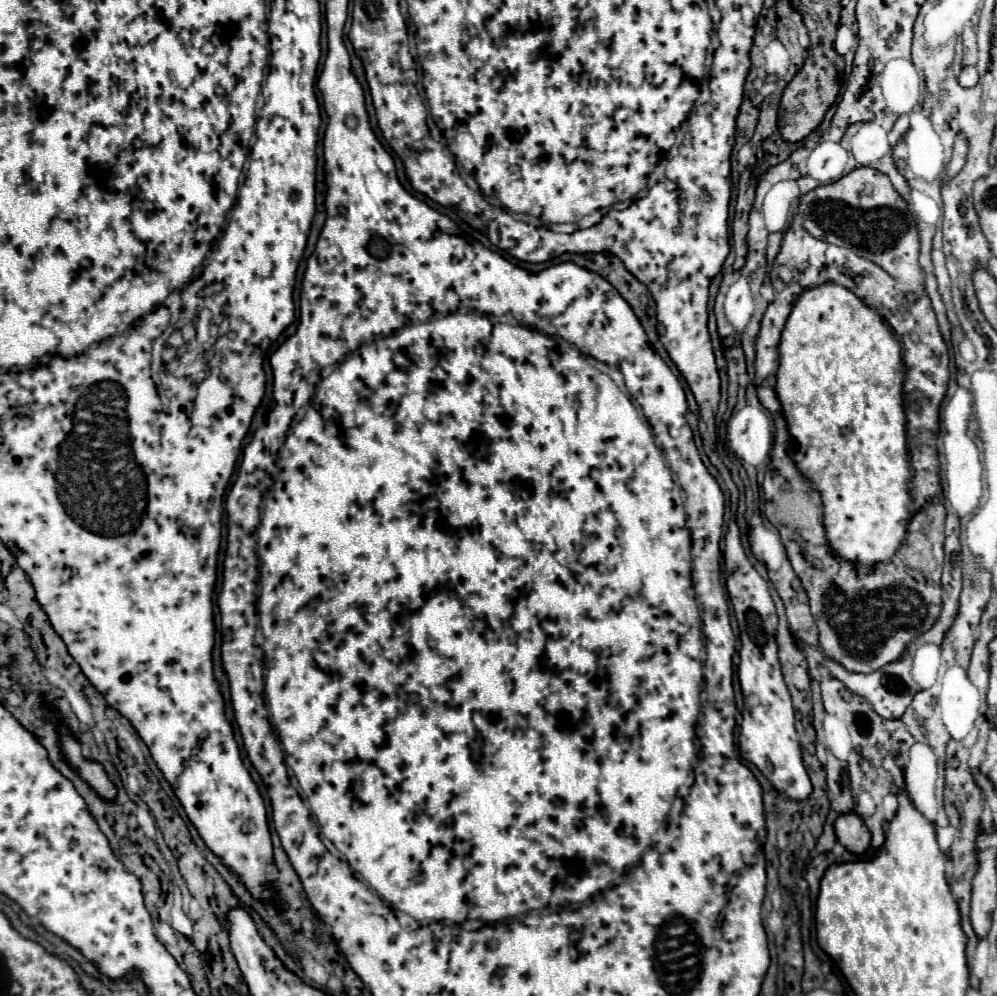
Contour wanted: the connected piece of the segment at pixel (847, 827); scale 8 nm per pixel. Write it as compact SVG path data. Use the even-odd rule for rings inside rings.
M855 811L839 815L835 821L835 835L839 843L851 853L863 853L871 843L871 833Z

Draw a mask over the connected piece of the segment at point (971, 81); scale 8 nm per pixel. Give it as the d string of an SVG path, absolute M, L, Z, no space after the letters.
M963 67L961 75L959 75L959 85L961 87L975 87L977 81L979 81L977 69L975 67Z

